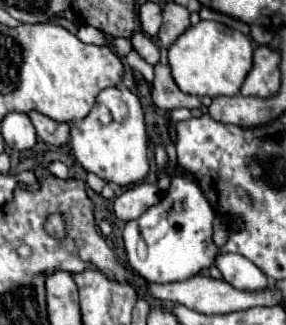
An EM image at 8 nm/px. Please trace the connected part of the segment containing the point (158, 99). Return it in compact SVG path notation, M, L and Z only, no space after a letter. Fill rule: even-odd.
M165 62L155 64L155 80L153 80L153 102L161 110L175 110L175 108L201 108L201 100L197 96L185 94L179 90L171 76L171 68Z

